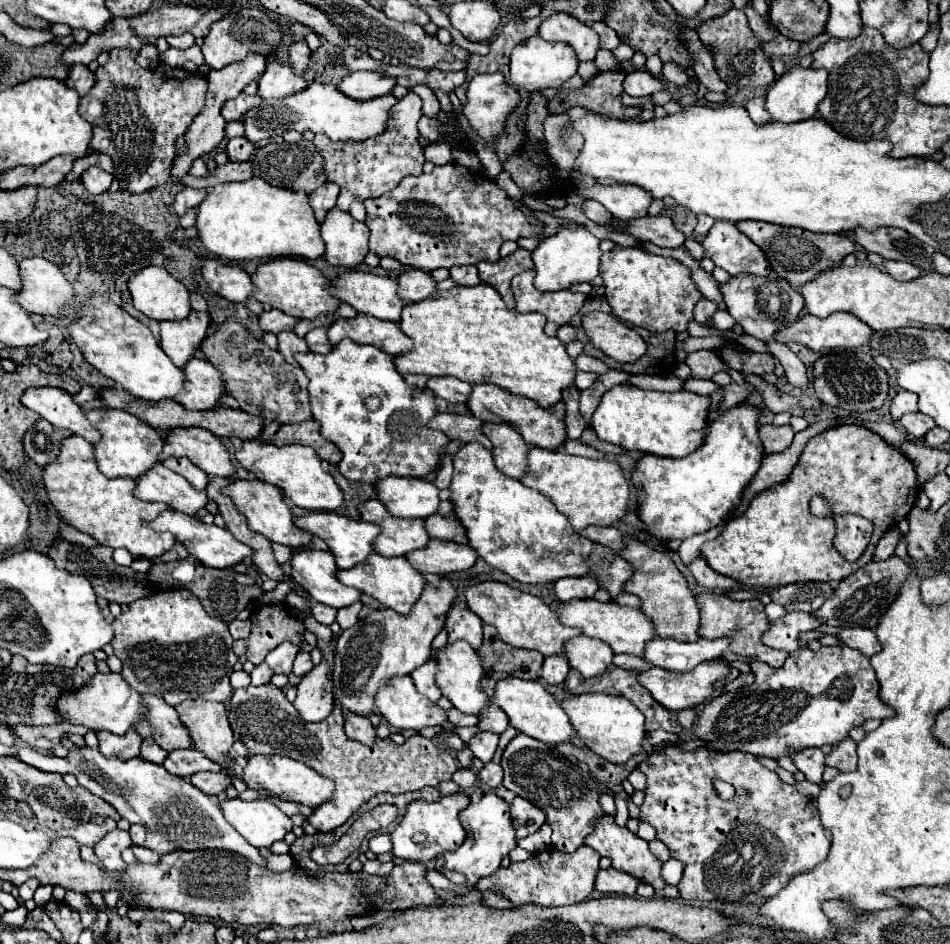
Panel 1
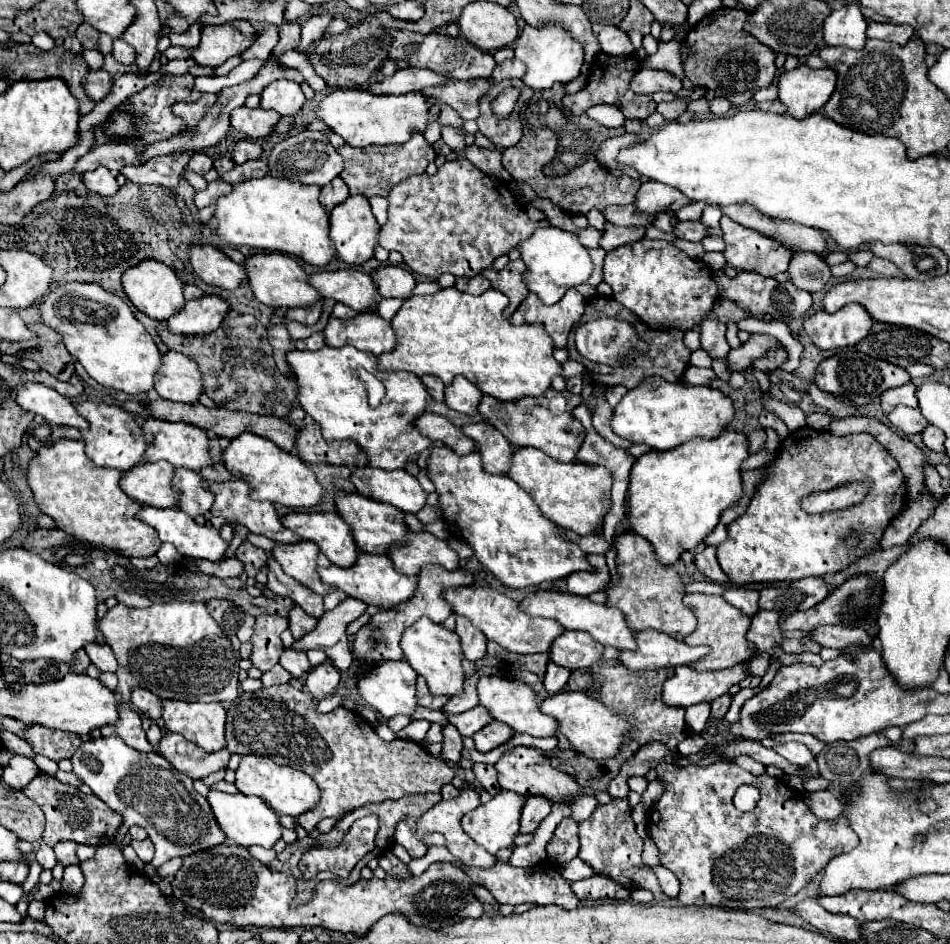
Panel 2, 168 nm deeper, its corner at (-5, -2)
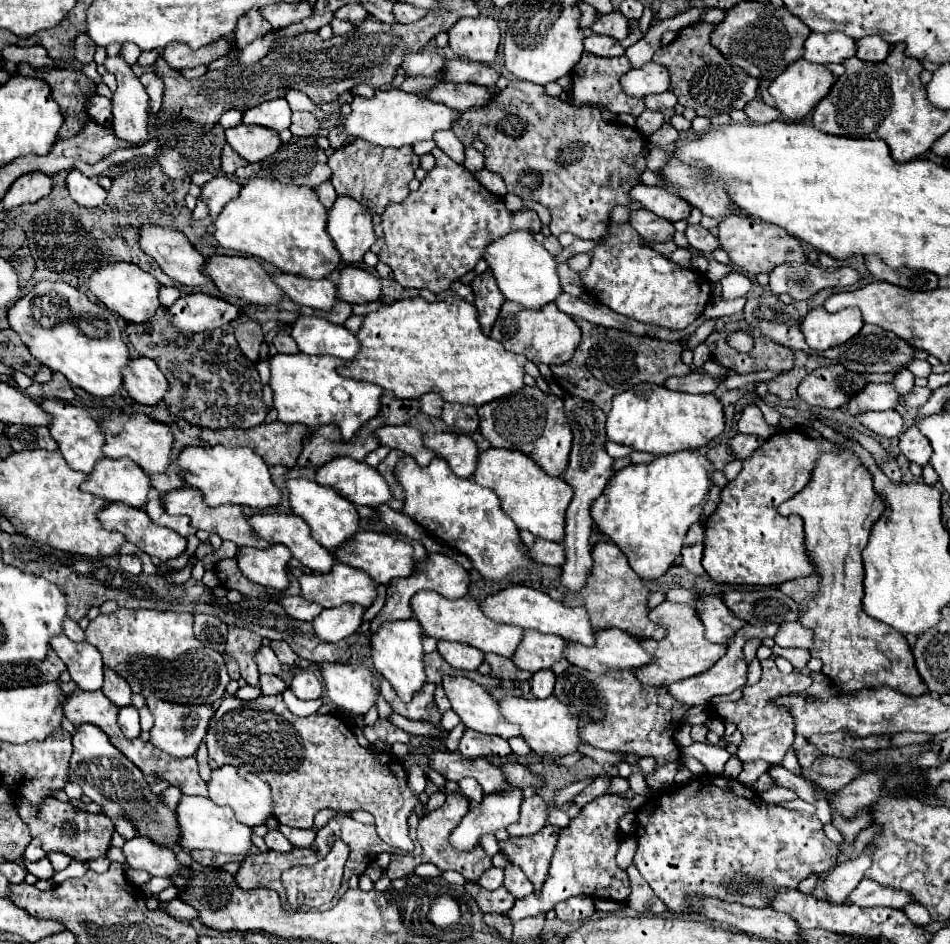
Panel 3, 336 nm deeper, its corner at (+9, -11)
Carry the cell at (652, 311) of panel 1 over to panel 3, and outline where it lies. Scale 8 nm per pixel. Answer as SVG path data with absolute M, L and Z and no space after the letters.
M623 224L619 228L609 228L609 236L605 238L605 244L597 246L591 252L591 266L581 272L581 280L587 292L599 304L605 304L613 312L645 322L645 324L657 324L671 330L683 330L689 324L693 324L703 314L703 310L712 297L711 284L703 274L690 268L683 268L665 256L661 256L659 252L643 246L635 230L629 228L629 224Z

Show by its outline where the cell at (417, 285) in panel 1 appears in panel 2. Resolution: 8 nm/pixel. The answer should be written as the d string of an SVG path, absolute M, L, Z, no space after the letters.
M385 265L373 271L371 279L375 281L375 287L379 289L381 297L411 297L411 291L415 287L415 279L411 273L397 265Z

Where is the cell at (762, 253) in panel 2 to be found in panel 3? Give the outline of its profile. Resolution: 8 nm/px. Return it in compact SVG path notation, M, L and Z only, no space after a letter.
M725 218L719 222L719 242L721 248L729 254L729 262L735 270L747 272L751 276L757 276L761 272L769 274L775 266L781 262L803 262L805 254L795 236L789 236L779 226L767 224L767 222L745 222L745 218Z

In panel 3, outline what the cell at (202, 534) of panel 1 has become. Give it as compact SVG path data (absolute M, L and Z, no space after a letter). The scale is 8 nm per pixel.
M111 506L97 516L105 530L115 530L125 534L137 548L147 552L149 556L161 558L167 562L171 558L179 558L187 550L187 540L171 528L157 526L145 516L145 510L129 510L129 506Z

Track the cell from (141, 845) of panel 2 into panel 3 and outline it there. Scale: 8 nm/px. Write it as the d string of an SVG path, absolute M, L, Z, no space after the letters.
M131 838L123 846L127 864L131 868L147 870L151 876L175 876L173 884L183 886L185 878L191 874L191 870L181 870L181 866L175 860L175 854L171 850L161 850L161 846L153 846L153 842L145 842L145 838Z

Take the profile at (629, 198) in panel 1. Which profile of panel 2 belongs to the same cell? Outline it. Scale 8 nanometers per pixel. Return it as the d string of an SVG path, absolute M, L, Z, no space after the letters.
M657 181L643 183L635 197L635 205L643 213L679 211L681 207L685 207L689 203L691 203L689 197L683 197L683 193L679 193L677 189L671 189L669 185L663 185Z

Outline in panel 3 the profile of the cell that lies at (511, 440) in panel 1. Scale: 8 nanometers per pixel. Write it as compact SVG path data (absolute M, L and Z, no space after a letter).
M455 432L425 434L425 444L429 444L431 450L445 458L459 478L471 478L475 474L479 462L479 448L473 438Z

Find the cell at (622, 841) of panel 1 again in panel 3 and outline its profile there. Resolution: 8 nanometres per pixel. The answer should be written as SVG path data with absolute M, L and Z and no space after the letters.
M603 794L597 800L583 806L579 816L571 820L567 828L559 834L559 844L553 854L549 876L539 894L529 894L519 898L509 910L509 918L521 920L541 912L549 912L559 900L567 900L577 894L587 894L593 898L605 898L615 902L627 902L631 894L631 884L627 872L615 864L615 854L619 850L619 820L639 806L639 802L625 800L615 794Z

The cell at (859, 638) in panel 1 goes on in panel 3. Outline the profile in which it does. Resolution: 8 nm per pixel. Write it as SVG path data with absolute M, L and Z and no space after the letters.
M785 622L775 636L775 644L781 648L807 648L813 646L813 630L805 628L801 622Z

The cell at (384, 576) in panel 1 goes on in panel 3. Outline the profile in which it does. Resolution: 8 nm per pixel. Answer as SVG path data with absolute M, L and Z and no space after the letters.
M337 562L329 574L309 574L299 568L295 568L293 574L297 576L297 580L301 584L301 596L309 602L323 606L323 608L335 608L335 606L343 606L343 604L359 604L363 608L369 608L379 596L377 584L373 582L373 578L365 570L347 566L341 562Z

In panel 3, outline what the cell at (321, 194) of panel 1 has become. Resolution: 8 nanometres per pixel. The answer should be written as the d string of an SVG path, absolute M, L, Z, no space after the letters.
M323 182L315 192L317 192L319 202L321 202L327 210L331 210L331 206L333 206L333 202L335 202L335 198L337 198L337 194L335 194L331 182Z

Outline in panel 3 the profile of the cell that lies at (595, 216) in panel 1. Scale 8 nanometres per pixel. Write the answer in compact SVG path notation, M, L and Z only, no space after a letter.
M645 208L631 210L629 224L639 232L641 238L645 238L649 242L669 242L675 232L675 228L669 220L657 218L653 212L649 212Z

